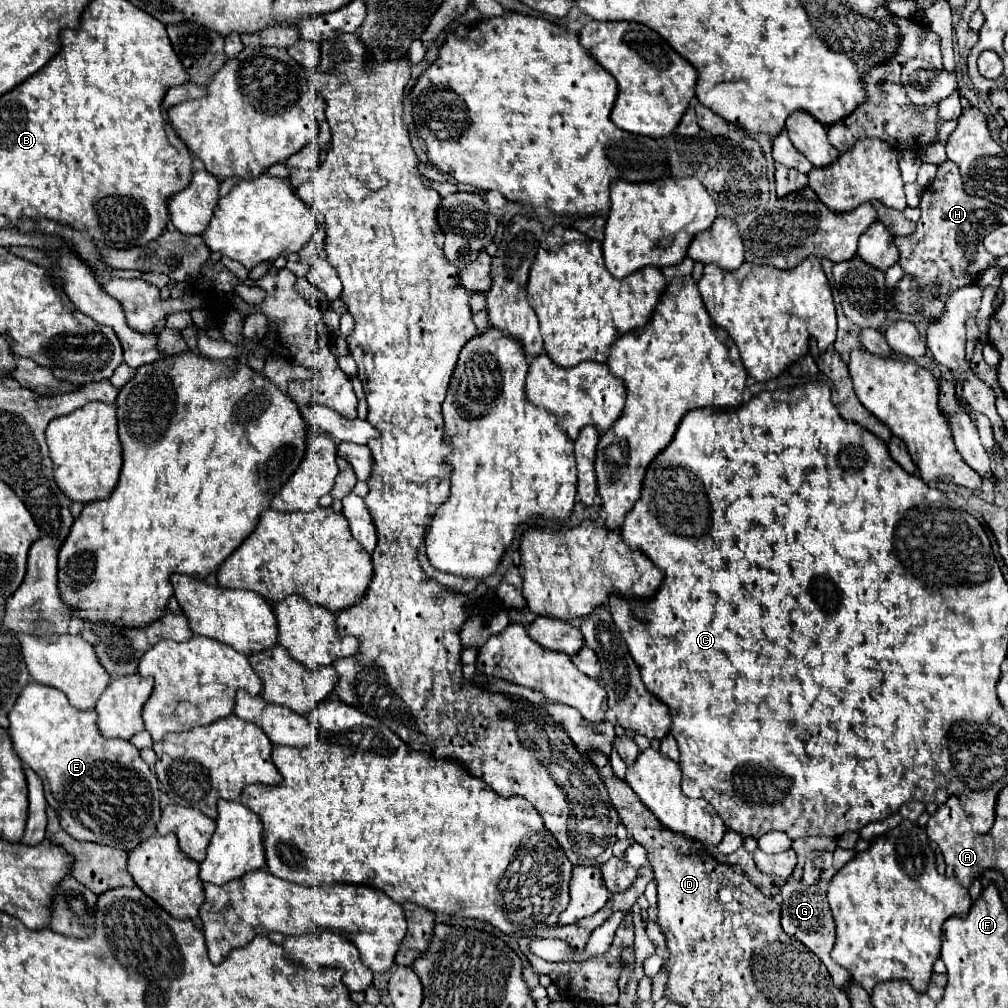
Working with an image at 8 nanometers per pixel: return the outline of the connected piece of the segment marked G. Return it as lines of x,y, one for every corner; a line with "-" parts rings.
789,878
779,890
779,894
783,898
781,900
781,926
783,926
785,934
803,942
813,954
817,954
819,960
829,970
829,974
833,978
833,984
839,986
841,990
845,990
845,986
851,982
851,974
843,966
835,964
829,956
829,952
833,948
833,942
835,942
835,922
833,922
825,892
827,892
827,882
825,880
817,886
807,886
807,884
803,884
795,878

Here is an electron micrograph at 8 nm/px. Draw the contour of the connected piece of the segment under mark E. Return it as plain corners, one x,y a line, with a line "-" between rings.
31,682
17,698
17,704
9,714
9,722
9,736
17,756
41,776
47,804
55,808
61,828
67,834
71,834
75,840
99,842
107,846
117,844
125,852
131,852
135,846
139,846
139,842
155,834
155,824
161,818
157,776
151,772
147,762
143,762
139,750
129,740
109,740
99,734
95,710
81,712
69,704
63,692

